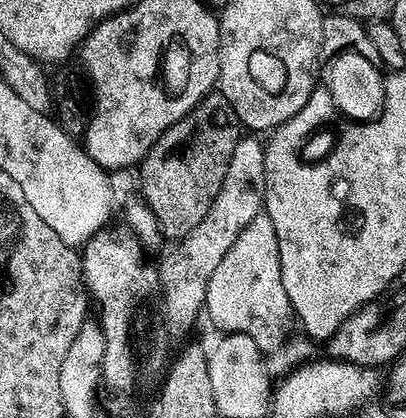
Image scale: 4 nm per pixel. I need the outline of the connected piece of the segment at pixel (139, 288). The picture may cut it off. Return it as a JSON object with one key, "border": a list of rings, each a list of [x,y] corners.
{"border":[[[103,230],[86,241],[81,249],[82,275],[89,295],[96,301],[98,308],[106,304],[106,312],[154,312],[154,277],[160,272],[142,257],[143,245],[137,239],[134,240],[117,240],[110,230]]]}

